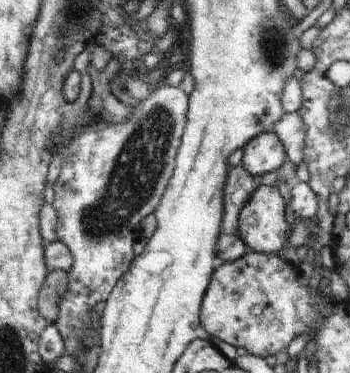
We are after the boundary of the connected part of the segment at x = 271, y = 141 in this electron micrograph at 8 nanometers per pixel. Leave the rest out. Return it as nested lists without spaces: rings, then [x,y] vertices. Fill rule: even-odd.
[[[275,132],[253,136],[243,147],[242,166],[252,175],[260,176],[279,169],[288,159],[284,145]]]

